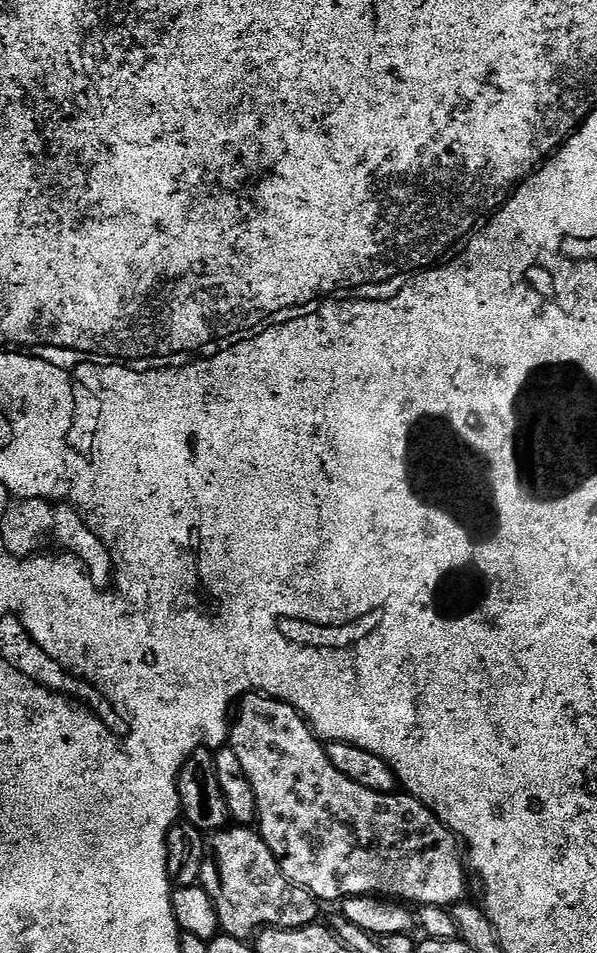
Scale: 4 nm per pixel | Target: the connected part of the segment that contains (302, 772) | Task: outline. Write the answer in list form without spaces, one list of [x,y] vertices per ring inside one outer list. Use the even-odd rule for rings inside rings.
[[[267,694],[245,695],[243,704],[240,717],[235,717],[230,728],[230,746],[238,754],[250,786],[254,786],[260,836],[290,882],[302,886],[321,902],[374,896],[395,898],[412,906],[433,904],[448,908],[467,897],[464,895],[468,892],[469,873],[461,841],[421,800],[407,794],[366,790],[366,786],[350,782],[330,762],[327,747],[294,705]]]

